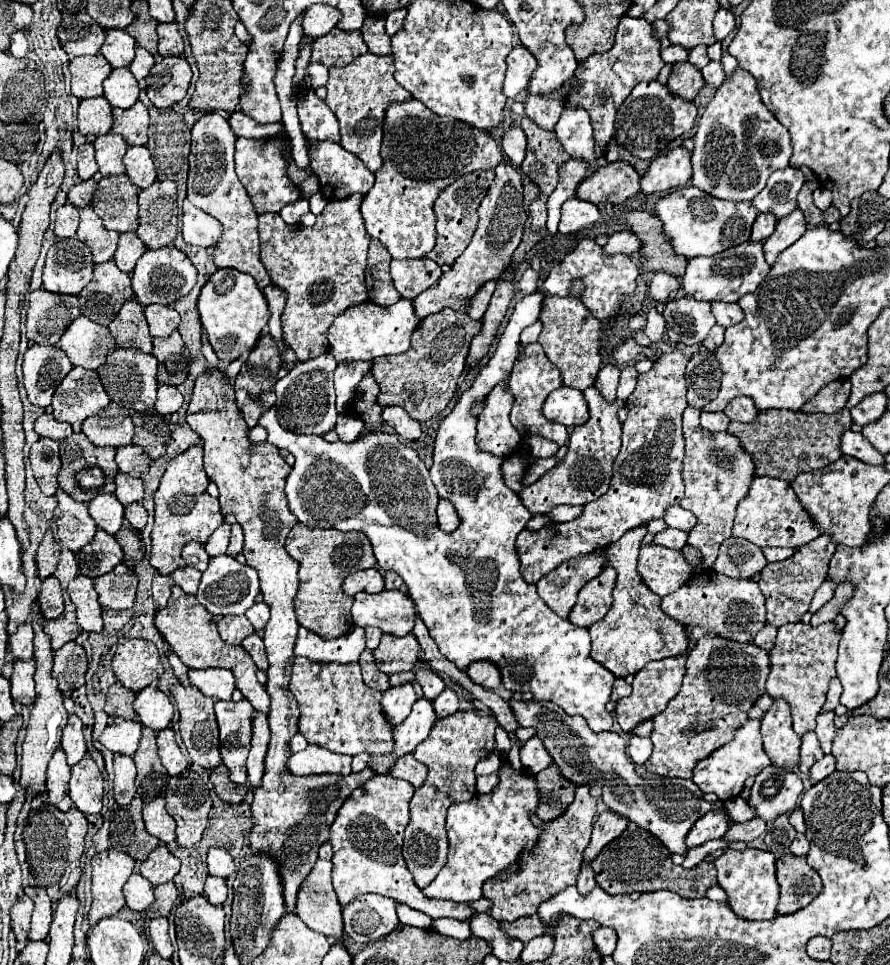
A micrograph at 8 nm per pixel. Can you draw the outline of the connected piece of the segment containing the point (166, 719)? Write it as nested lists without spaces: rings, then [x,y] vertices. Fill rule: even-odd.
[[[146,686],[142,692],[138,692],[134,700],[134,710],[140,722],[156,732],[170,726],[174,716],[174,706],[170,698],[156,686]]]

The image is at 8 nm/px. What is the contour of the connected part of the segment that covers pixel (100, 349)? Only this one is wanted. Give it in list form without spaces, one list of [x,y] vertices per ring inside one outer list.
[[[76,318],[58,344],[74,366],[96,370],[104,364],[106,356],[116,350],[116,342],[108,328],[92,322],[90,318]]]

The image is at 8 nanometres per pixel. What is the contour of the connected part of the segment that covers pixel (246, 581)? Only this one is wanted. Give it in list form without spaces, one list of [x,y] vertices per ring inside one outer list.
[[[218,556],[210,560],[208,570],[202,574],[202,582],[196,596],[210,614],[242,616],[246,614],[250,606],[254,606],[254,598],[258,592],[260,592],[260,584],[258,584],[258,574],[254,568],[240,564],[230,556]]]

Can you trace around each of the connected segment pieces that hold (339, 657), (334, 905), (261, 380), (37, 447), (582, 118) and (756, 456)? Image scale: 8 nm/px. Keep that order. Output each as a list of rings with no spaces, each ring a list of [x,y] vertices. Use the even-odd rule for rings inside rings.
[[[354,626],[352,632],[346,632],[338,638],[324,638],[308,628],[298,630],[296,638],[296,656],[304,656],[310,662],[356,662],[364,650],[364,628]]]
[[[318,858],[316,866],[300,886],[296,914],[310,930],[334,938],[338,942],[344,936],[344,922],[342,906],[330,882],[330,872],[332,862]]]
[[[266,334],[258,340],[256,348],[242,364],[240,374],[234,380],[234,388],[246,390],[256,400],[274,388],[280,366],[282,366],[282,360],[278,354],[276,340],[270,334]]]
[[[40,438],[30,448],[30,464],[42,492],[46,496],[54,496],[58,488],[56,476],[60,472],[60,442],[50,438]]]
[[[566,106],[562,110],[562,116],[554,128],[558,142],[564,146],[564,150],[576,158],[588,164],[586,176],[592,176],[596,168],[600,166],[600,160],[594,152],[594,130],[590,124],[590,116],[582,106],[570,108]]]
[[[842,408],[836,414],[806,414],[800,410],[762,410],[752,424],[730,422],[728,434],[740,440],[744,452],[748,452],[756,466],[756,476],[772,476],[780,480],[794,480],[800,472],[820,470],[826,464],[836,462],[840,452],[840,432],[852,426],[850,410]]]

